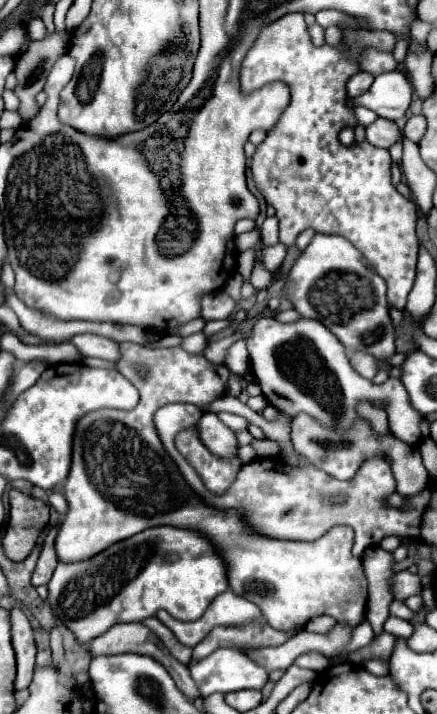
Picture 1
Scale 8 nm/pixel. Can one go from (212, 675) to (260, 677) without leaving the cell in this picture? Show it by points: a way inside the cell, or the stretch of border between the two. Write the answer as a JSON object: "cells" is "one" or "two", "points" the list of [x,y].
{"cells":"one","points":[[217,682],[244,683]]}

